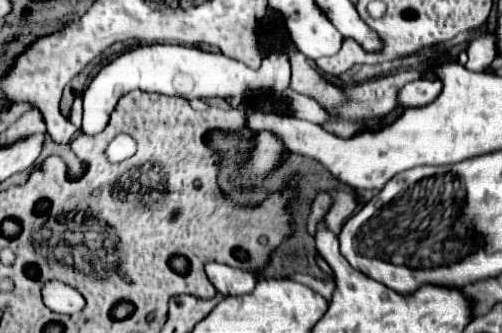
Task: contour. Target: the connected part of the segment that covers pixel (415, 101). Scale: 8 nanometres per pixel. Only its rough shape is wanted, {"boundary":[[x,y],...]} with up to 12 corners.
{"boundary":[[417,79],[397,93],[397,105],[423,107],[437,99],[441,81]]}

